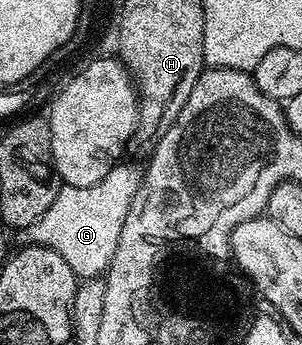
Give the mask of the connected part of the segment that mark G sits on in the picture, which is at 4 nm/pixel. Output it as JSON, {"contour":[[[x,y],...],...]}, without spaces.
{"contour":[[[123,161],[113,167],[108,177],[96,181],[96,185],[59,189],[48,213],[25,228],[24,235],[30,238],[27,240],[60,253],[79,280],[105,276],[112,253],[116,253],[116,241],[120,241],[120,229],[124,229],[124,217],[128,217],[128,209],[142,183],[143,172],[128,163]]]}

